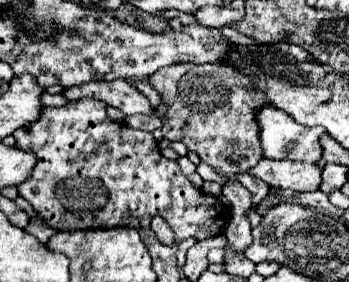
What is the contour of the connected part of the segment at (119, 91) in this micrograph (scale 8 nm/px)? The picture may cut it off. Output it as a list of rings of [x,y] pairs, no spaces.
[[[116,79],[116,81],[98,81],[98,83],[82,83],[78,87],[68,87],[62,93],[68,101],[82,99],[82,97],[94,97],[100,99],[112,107],[118,107],[124,115],[134,113],[150,113],[152,105],[150,101],[136,91],[128,81]]]

